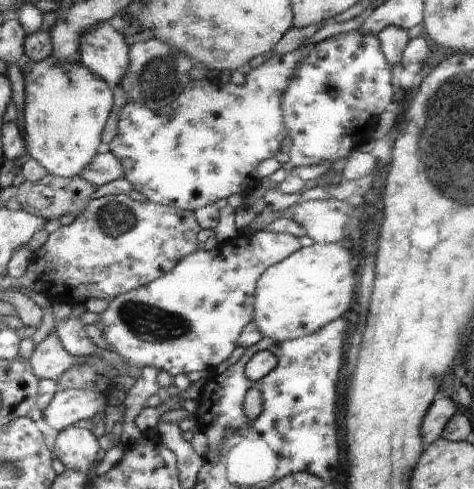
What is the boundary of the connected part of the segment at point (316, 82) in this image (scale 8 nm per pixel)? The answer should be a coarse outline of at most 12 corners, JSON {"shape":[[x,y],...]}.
{"shape":[[373,34],[315,43],[279,99],[289,162],[365,144],[396,94]]}

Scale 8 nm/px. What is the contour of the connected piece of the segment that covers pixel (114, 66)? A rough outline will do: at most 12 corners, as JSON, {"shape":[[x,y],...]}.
{"shape":[[111,22],[79,40],[81,63],[113,88],[130,46]]}

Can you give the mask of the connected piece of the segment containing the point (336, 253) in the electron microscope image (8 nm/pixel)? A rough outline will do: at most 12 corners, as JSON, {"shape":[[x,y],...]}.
{"shape":[[313,243],[263,270],[251,322],[285,342],[343,316],[352,250]]}

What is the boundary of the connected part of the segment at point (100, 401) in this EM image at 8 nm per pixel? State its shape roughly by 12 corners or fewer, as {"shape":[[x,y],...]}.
{"shape":[[90,389],[57,392],[43,420],[59,433],[110,409]]}

